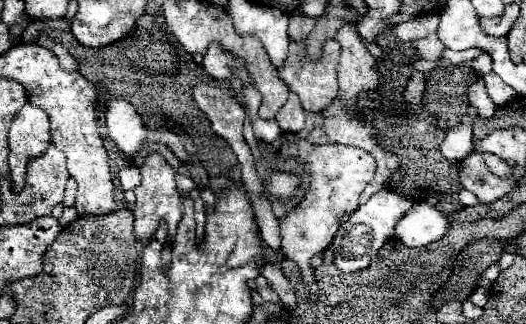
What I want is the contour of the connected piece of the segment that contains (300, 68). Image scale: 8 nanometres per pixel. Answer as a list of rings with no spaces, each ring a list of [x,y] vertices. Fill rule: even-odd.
[[[327,39],[321,45],[321,59],[313,59],[307,53],[305,41],[291,41],[289,53],[285,59],[285,65],[277,69],[279,79],[285,81],[285,85],[299,95],[301,107],[305,111],[323,111],[331,105],[331,101],[337,96],[337,65],[339,63],[339,43],[335,39]]]

